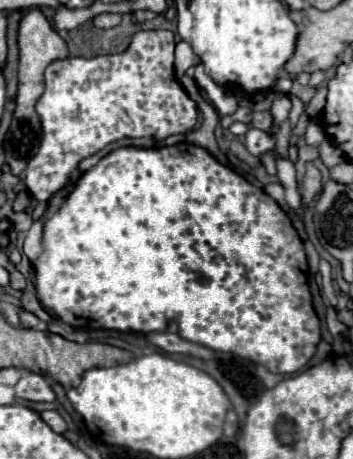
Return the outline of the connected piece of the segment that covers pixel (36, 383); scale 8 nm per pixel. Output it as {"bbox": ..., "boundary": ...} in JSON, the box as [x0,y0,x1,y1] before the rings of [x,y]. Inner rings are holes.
{"bbox":[16,373,56,403],"boundary":[[[26,373],[18,383],[16,383],[16,397],[22,401],[42,401],[42,403],[52,403],[56,399],[50,383],[46,377],[38,373]]]}

